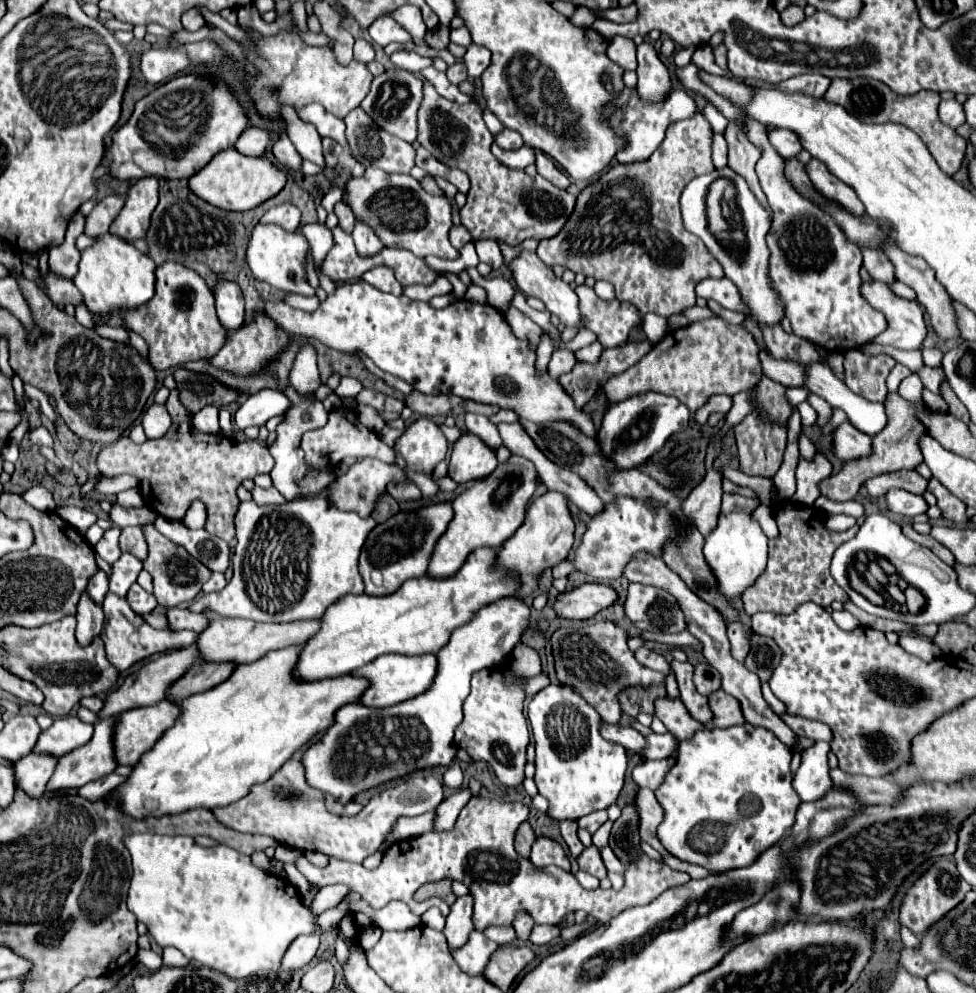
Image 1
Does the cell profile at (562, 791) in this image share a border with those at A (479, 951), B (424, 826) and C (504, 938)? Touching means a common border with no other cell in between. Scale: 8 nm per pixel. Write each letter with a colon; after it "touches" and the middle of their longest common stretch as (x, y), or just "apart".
A: apart
B: apart
C: apart

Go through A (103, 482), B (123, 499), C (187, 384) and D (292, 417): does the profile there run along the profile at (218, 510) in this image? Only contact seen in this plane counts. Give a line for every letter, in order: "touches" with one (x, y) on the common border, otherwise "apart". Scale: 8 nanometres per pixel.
A: touches (121, 474)
B: touches (142, 496)
C: touches (182, 402)
D: touches (272, 458)

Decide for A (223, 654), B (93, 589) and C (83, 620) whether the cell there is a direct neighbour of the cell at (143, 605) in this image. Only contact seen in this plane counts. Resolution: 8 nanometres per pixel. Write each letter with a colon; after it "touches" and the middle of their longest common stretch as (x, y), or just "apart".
A: apart
B: apart
C: apart

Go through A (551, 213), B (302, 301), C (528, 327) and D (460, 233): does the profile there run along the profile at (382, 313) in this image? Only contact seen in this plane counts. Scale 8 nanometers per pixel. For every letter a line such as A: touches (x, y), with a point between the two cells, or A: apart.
A: apart
B: touches (300, 308)
C: touches (516, 336)
D: apart

